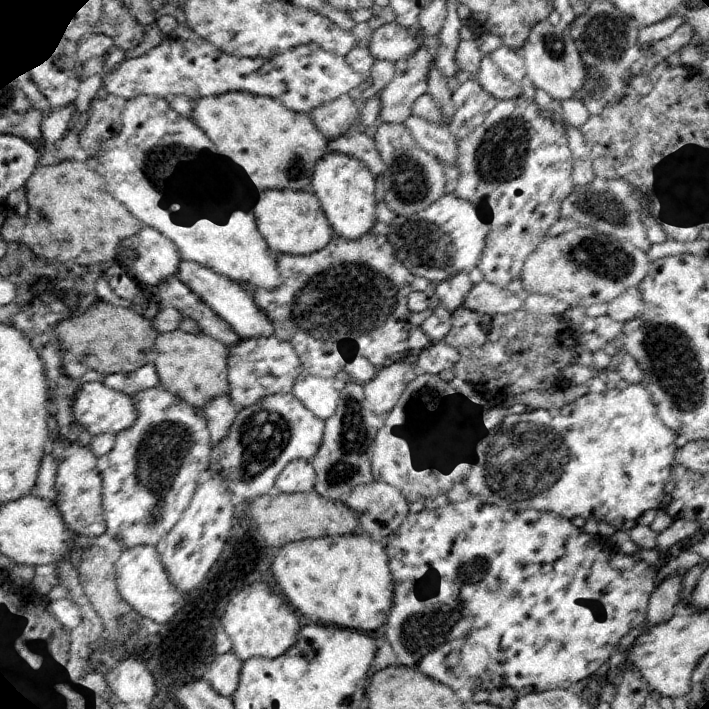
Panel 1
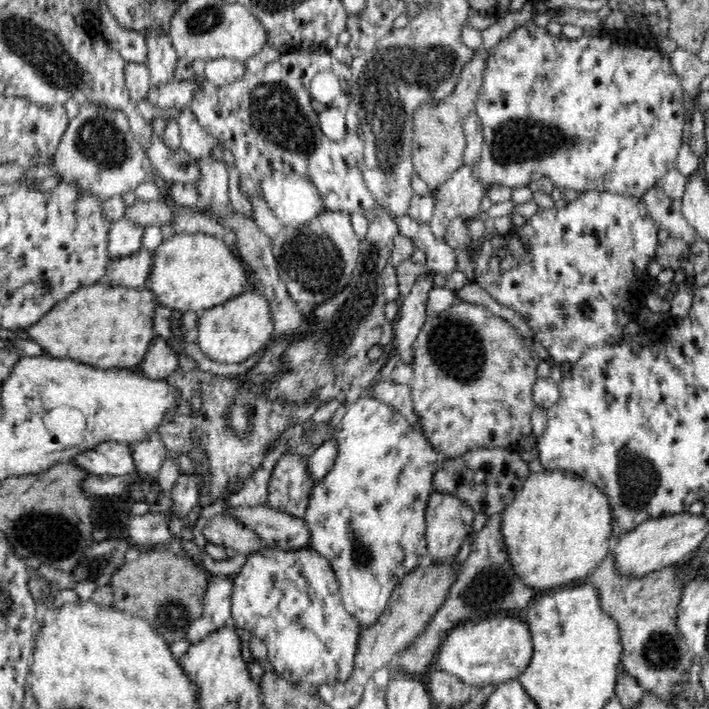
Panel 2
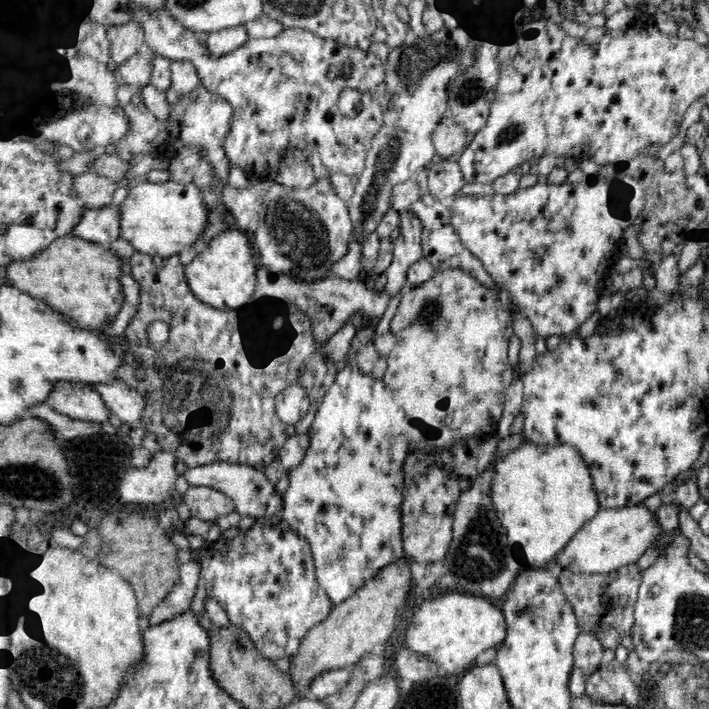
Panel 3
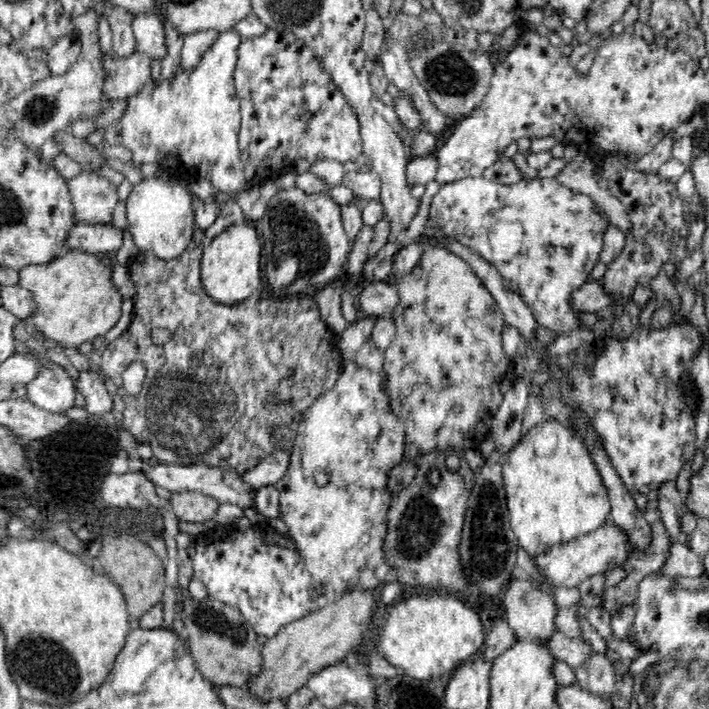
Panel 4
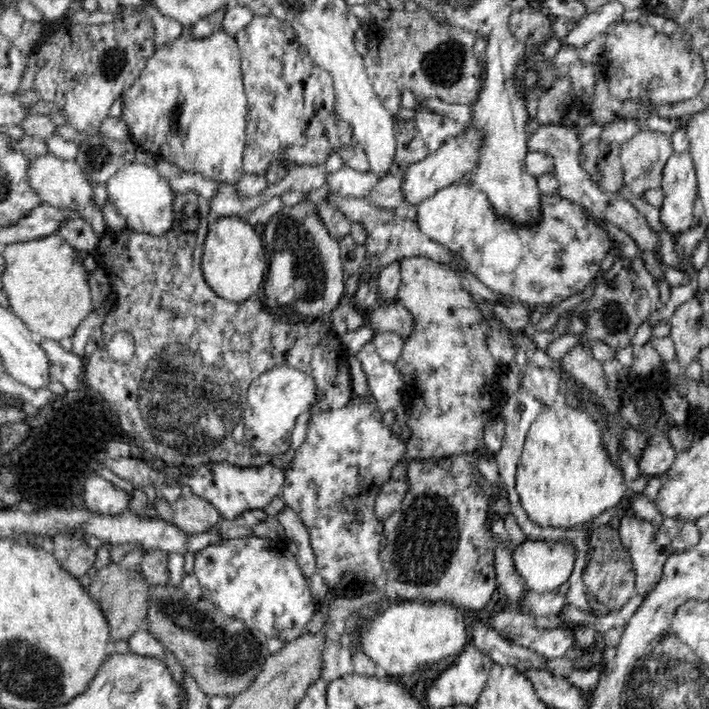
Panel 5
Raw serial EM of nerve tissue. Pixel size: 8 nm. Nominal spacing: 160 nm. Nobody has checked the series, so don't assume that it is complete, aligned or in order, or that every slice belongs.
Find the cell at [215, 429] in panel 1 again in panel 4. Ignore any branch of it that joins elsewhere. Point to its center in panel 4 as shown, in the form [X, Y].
[223, 484]

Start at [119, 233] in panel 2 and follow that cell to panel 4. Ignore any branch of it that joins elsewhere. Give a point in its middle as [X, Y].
[95, 200]

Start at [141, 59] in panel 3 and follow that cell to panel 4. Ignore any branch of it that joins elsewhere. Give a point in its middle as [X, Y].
[124, 77]

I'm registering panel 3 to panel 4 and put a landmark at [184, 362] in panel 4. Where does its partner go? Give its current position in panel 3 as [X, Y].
[186, 354]

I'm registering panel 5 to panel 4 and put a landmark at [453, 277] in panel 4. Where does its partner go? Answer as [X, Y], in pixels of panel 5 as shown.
[448, 293]

